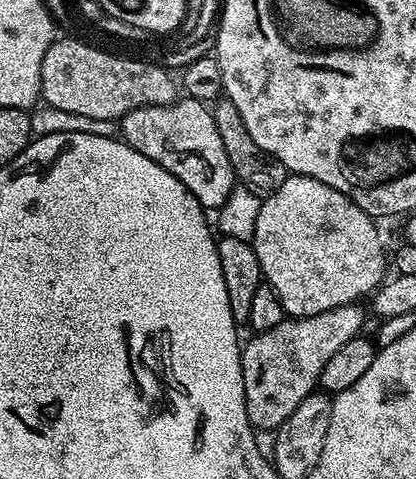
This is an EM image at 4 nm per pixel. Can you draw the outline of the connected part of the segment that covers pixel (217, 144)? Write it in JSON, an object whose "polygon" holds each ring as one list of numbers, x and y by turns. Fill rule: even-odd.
{"polygon":[[189,96,179,97,177,100,169,102,167,106,145,106,136,108,128,112,120,120,120,137,132,148,136,148,148,160,156,160,160,168,172,172,192,196,207,212,217,212,222,209,223,204,228,200,228,196,236,185,232,164,229,163,228,155,224,152,223,141,216,128,216,121,213,120,212,109,205,101]]}

